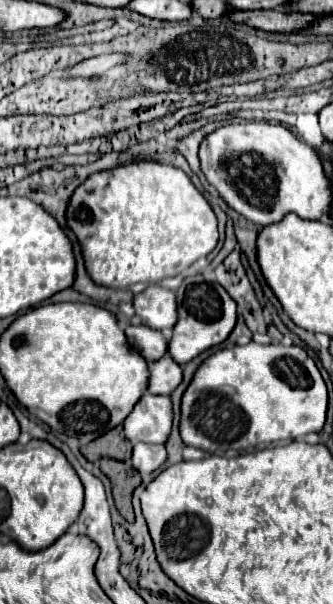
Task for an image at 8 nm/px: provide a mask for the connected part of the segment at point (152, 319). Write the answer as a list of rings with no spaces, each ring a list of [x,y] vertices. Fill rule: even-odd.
[[[178,276],[171,280],[166,278],[160,285],[148,285],[142,293],[134,295],[134,311],[142,325],[158,331],[170,331],[178,319],[176,315],[176,291],[186,276]]]

